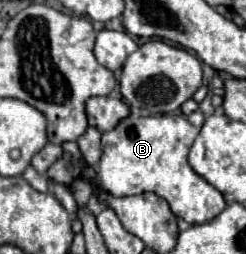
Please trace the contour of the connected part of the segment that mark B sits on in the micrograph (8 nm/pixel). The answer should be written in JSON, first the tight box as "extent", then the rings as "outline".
{"extent":[95,115,225,225],"outline":[[[183,115],[123,119],[115,129],[105,131],[101,137],[103,157],[95,167],[99,185],[113,197],[153,191],[171,205],[179,219],[185,219],[191,225],[215,219],[225,209],[225,199],[187,163],[187,153],[197,135],[199,129],[193,127]]]}

